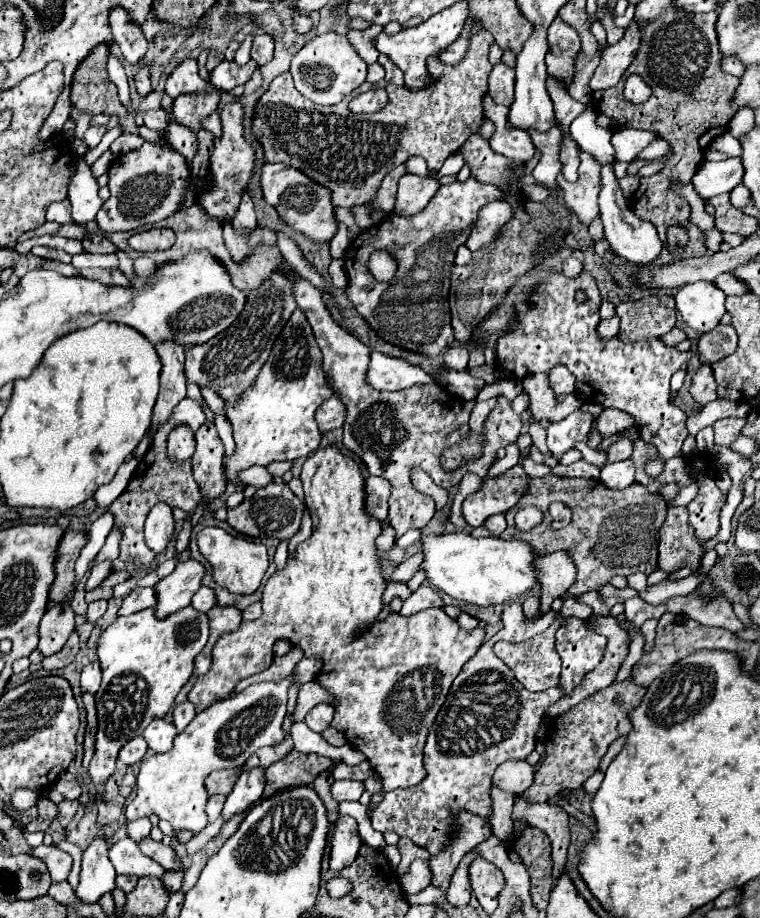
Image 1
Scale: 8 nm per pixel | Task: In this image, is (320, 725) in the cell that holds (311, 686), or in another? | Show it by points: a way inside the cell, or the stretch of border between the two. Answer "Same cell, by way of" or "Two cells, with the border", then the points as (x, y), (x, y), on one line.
Two cells, with the border (304, 720), (306, 713), (321, 702), (327, 702), (335, 708)

